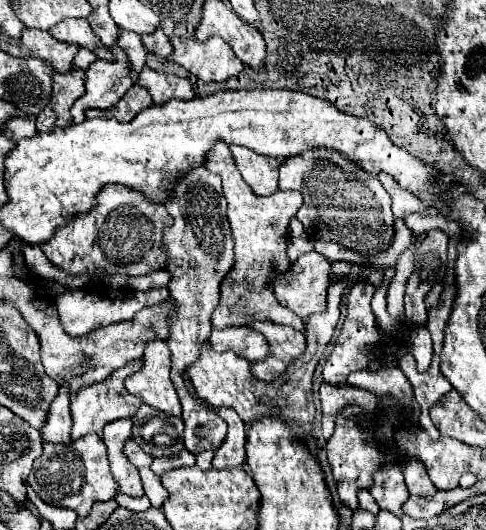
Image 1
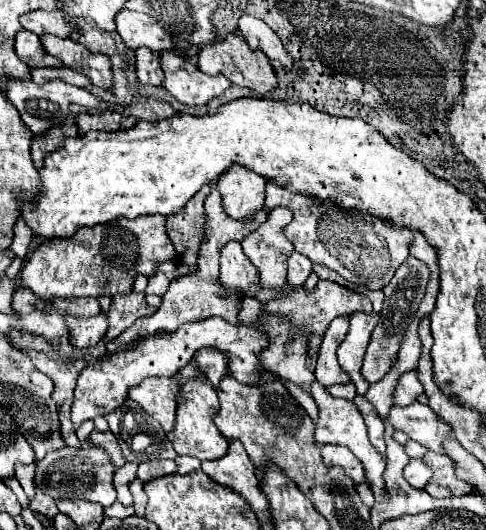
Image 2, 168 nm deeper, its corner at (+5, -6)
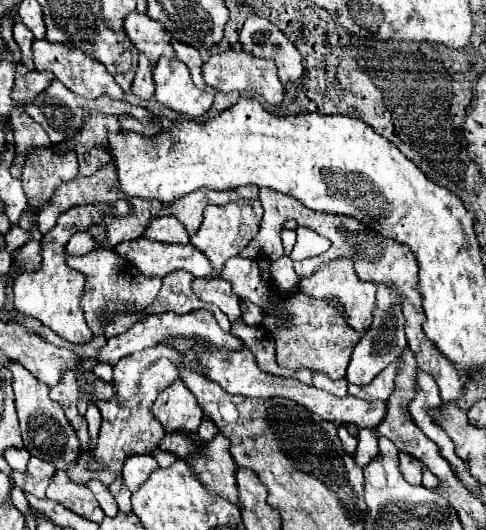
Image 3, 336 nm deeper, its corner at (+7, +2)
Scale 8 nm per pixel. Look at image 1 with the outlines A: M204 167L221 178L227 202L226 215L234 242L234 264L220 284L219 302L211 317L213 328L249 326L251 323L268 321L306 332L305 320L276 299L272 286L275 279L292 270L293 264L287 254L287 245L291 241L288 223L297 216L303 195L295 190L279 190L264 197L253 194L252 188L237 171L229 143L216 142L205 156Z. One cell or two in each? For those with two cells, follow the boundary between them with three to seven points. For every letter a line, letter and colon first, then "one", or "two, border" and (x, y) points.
A: one

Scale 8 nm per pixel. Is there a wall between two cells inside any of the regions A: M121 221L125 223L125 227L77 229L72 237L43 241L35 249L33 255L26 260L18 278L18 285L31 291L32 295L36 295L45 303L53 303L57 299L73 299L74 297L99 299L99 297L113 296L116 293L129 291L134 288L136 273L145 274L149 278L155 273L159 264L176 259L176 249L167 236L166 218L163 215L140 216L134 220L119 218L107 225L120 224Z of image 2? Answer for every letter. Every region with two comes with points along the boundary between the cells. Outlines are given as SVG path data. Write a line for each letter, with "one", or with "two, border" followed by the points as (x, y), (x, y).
A: one

